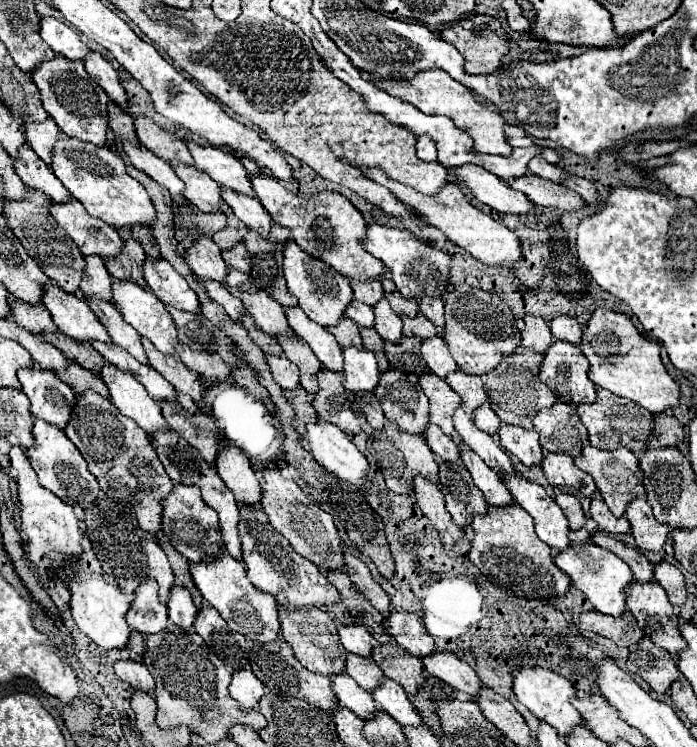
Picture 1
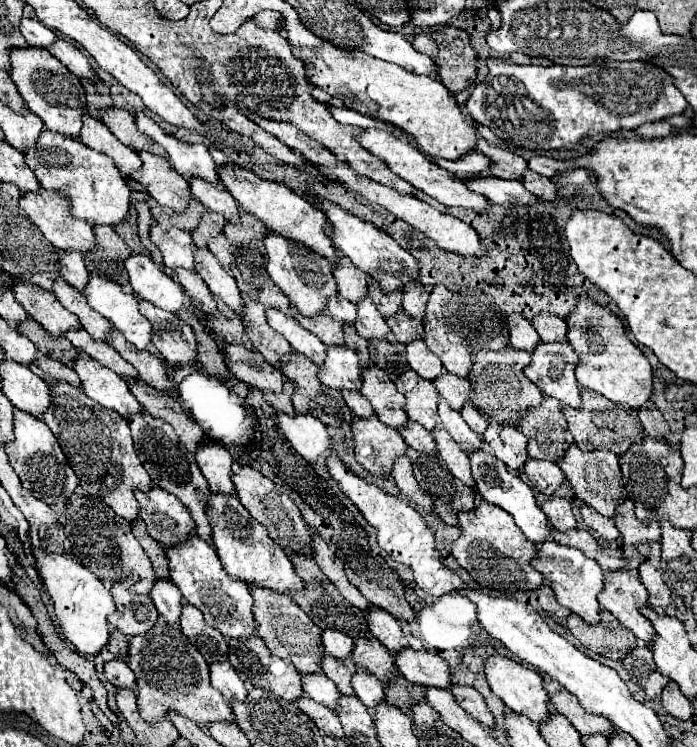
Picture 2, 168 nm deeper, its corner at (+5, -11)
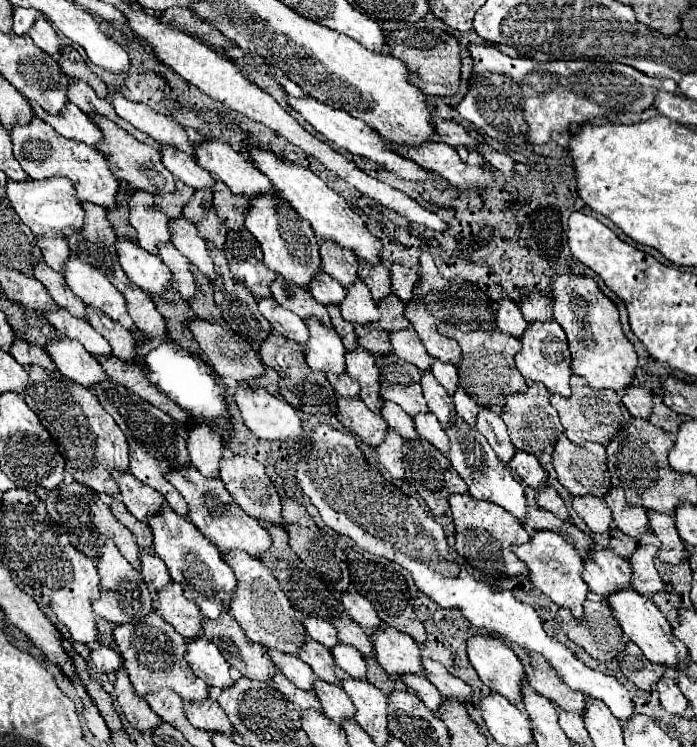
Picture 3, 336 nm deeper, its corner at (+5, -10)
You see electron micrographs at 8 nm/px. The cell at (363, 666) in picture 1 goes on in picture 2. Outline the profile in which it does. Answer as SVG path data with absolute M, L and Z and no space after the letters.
M324 655L320 661L320 667L324 671L324 675L334 681L334 685L338 687L338 691L342 695L354 695L354 689L350 685L350 679L356 671L356 665L346 657L346 659L334 659L332 655Z

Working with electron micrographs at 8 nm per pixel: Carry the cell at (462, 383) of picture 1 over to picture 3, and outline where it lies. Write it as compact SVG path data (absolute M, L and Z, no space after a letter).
M434 360L432 362L432 374L436 376L436 380L446 388L446 392L452 396L456 390L458 390L458 372L452 364L444 364L444 362L438 362Z

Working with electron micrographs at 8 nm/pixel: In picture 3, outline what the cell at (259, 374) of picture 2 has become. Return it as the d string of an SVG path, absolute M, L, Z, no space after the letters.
M196 318L190 324L190 330L196 338L196 342L200 344L200 350L206 356L206 362L214 368L214 372L218 372L220 376L230 376L236 380L256 380L260 376L264 376L266 366L260 360L260 354L246 344L246 340L242 340L240 336L236 336L228 326L220 326L220 324L210 324L206 320Z

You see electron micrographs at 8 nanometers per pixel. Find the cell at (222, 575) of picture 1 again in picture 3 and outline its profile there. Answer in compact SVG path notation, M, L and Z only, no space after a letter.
M168 504L162 508L162 514L148 520L148 526L154 534L154 552L166 562L172 580L182 584L184 596L200 608L202 616L218 620L222 612L228 612L232 594L236 592L236 578L218 548L212 546L192 522L174 514Z

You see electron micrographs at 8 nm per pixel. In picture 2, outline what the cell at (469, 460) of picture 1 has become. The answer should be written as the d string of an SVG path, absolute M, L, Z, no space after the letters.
M438 429L438 431L432 431L432 437L436 441L436 447L438 447L438 453L440 457L446 461L450 473L454 477L458 477L460 481L464 481L468 487L476 489L474 487L474 479L470 475L470 461L468 461L468 455L458 447L458 443L448 435L446 429Z

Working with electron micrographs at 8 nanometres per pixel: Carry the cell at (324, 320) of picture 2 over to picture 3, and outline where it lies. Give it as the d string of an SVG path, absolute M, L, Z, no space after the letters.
M276 278L272 282L270 290L272 290L274 300L282 308L298 314L302 320L318 318L324 326L328 326L328 328L332 326L330 324L330 314L328 314L326 306L322 306L320 302L316 302L314 296L308 290L302 290L300 286L290 286L288 282L284 282L284 278Z

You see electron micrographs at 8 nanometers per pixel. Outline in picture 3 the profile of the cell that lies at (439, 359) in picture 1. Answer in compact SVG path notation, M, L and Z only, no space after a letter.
M412 328L390 334L390 342L392 342L392 348L394 348L394 352L396 352L398 358L414 364L422 372L430 370L434 358L426 352L426 348L422 346L420 336Z

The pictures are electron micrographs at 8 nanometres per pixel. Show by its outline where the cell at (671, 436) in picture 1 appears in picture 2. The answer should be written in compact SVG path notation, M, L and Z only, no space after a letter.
M642 405L638 409L638 417L640 417L640 423L644 427L644 431L650 435L650 437L656 437L656 439L664 439L670 429L668 429L668 423L664 421L662 413L654 407L654 405Z

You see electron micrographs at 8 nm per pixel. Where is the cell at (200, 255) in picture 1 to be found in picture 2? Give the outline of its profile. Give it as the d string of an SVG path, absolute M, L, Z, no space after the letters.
M152 219L150 223L150 239L160 249L166 267L184 267L194 269L194 255L192 255L192 237L188 231L182 229L160 229L160 225Z

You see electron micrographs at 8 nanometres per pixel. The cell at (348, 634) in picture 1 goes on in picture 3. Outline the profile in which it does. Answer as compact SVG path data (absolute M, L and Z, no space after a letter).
M304 618L304 626L306 626L310 638L324 644L326 648L334 648L336 644L340 644L338 630L330 622L326 622L322 618Z

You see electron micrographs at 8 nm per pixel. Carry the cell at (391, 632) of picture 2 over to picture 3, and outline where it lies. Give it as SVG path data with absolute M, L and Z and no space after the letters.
M354 590L344 592L342 594L342 604L344 604L346 612L350 614L350 618L354 622L358 622L368 634L382 628L382 620L378 618L378 612L376 612L374 604L370 600L366 600L364 596L360 596L358 592L354 592Z

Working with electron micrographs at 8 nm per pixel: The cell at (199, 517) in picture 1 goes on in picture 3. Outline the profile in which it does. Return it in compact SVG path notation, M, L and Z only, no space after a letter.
M112 472L112 478L116 478L116 482L120 486L122 502L140 522L148 522L150 516L160 514L162 506L166 504L166 498L162 494L158 494L154 488L140 482L130 472L124 472L124 474Z

